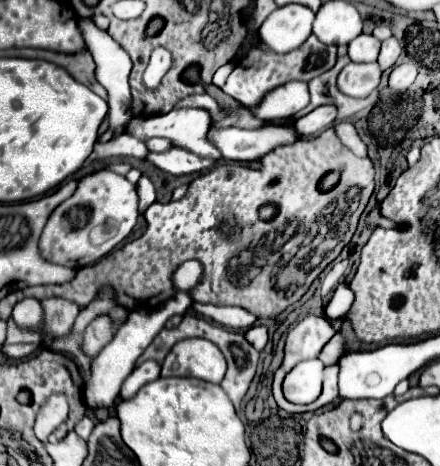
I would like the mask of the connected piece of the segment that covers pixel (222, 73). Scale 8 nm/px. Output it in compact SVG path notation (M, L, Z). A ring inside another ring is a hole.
M234 62L224 64L222 68L218 68L218 70L216 70L216 74L214 74L214 80L212 80L212 82L214 82L216 86L220 86L220 88L222 88L222 86L224 86L224 82L226 82L226 78L230 76L230 72L232 72L232 70L234 70Z

